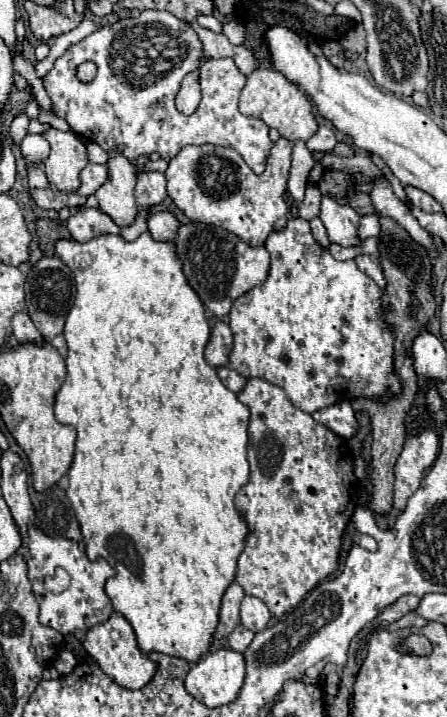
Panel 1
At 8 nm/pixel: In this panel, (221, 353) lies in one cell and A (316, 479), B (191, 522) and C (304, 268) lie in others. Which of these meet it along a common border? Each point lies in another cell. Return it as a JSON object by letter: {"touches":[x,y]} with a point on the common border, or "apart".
{"A":"apart","B":{"touches":[205,348]},"C":{"touches":[233,342]}}

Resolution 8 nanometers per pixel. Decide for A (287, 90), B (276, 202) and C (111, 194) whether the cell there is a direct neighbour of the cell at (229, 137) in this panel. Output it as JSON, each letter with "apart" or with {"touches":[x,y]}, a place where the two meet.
{"A":{"touches":[245,114]},"B":{"touches":[230,148]},"C":{"touches":[121,151]}}

